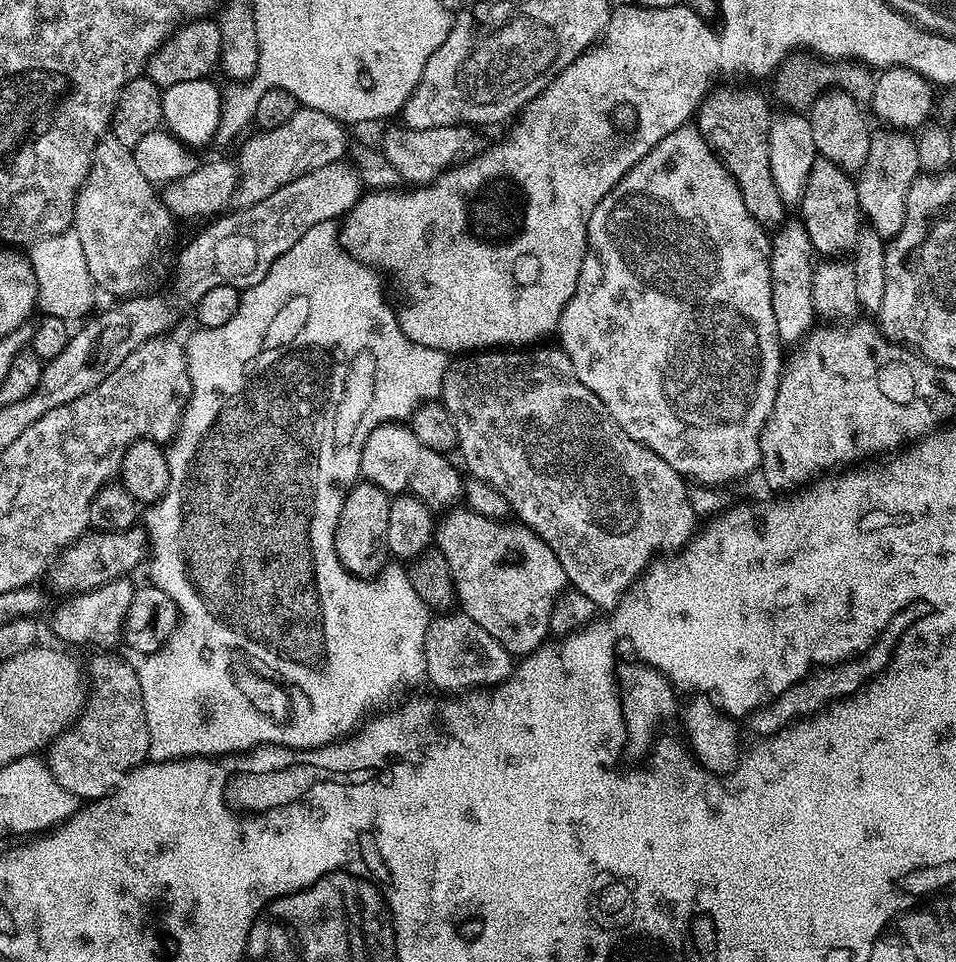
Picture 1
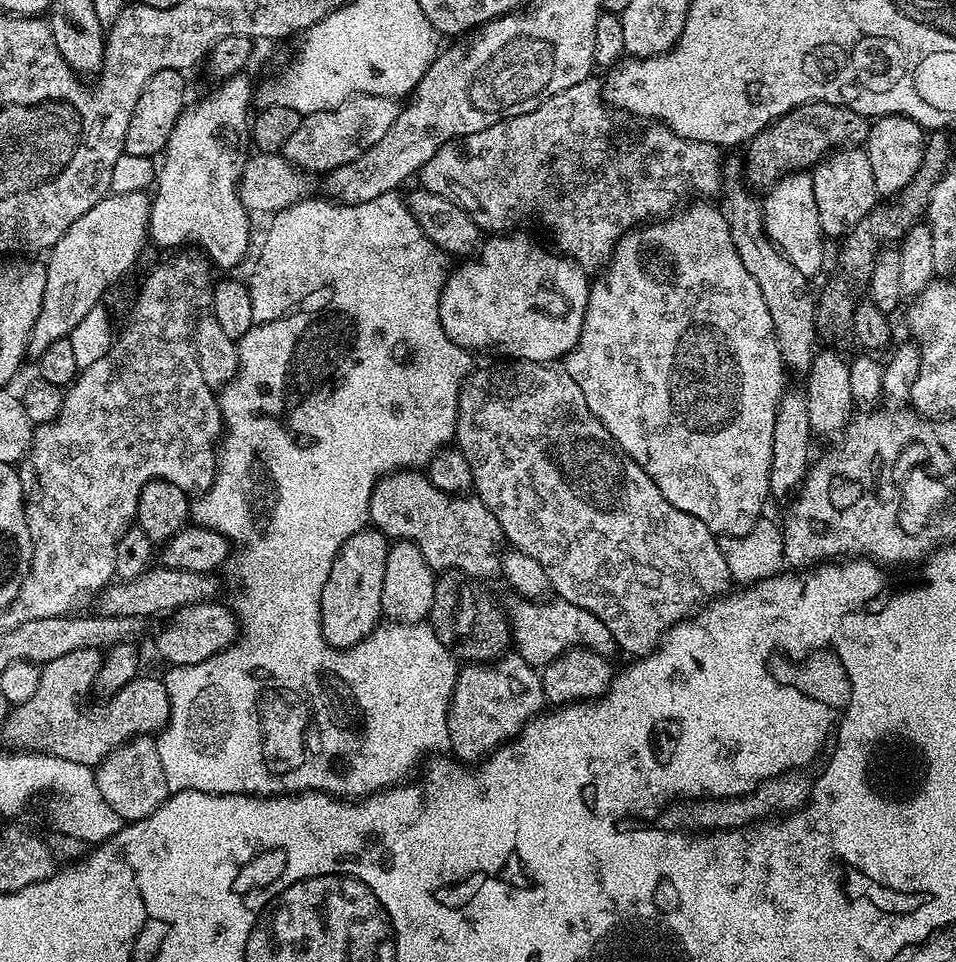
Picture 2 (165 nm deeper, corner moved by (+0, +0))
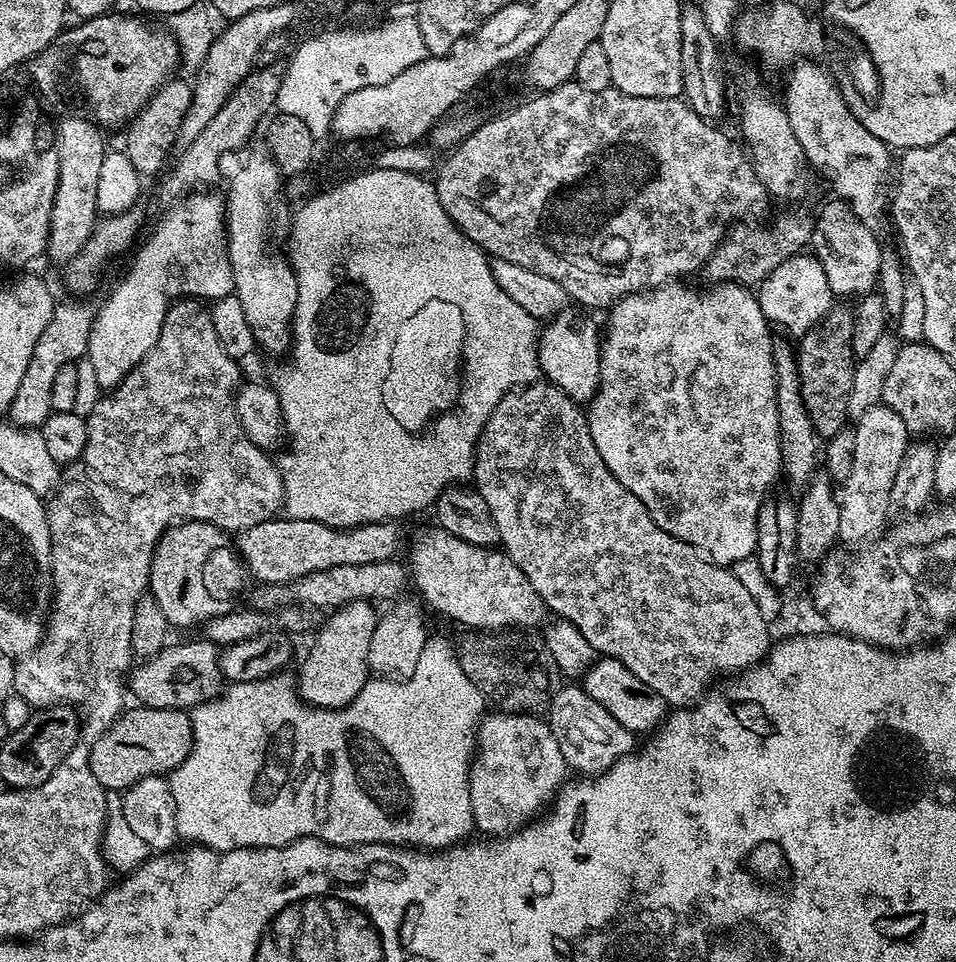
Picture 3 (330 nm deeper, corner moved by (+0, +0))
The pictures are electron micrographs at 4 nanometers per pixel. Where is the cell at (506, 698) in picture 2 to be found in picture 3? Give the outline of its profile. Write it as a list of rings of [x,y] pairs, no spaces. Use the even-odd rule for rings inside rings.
[[[489,711],[476,729],[474,759],[468,770],[470,810],[475,831],[488,838],[499,838],[532,823],[555,800],[566,780],[564,772],[566,765],[562,750],[558,750],[558,738],[554,738],[547,719],[527,712]]]

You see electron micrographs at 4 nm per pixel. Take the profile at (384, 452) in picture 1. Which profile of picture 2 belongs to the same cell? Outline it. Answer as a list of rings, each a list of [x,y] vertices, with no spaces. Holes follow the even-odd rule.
[[[397,470],[376,483],[370,494],[368,519],[373,527],[393,541],[410,541],[422,552],[422,558],[437,573],[463,572],[469,578],[497,575],[500,558],[505,547],[504,531],[498,526],[498,518],[475,494],[443,492],[432,485],[420,470]]]

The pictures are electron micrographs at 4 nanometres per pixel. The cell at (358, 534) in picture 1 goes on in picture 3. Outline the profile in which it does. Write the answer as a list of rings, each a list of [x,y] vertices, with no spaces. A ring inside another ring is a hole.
[[[355,600],[335,609],[316,632],[308,657],[300,664],[298,691],[301,698],[315,708],[344,708],[362,690],[370,678],[368,655],[378,612],[366,600]]]

